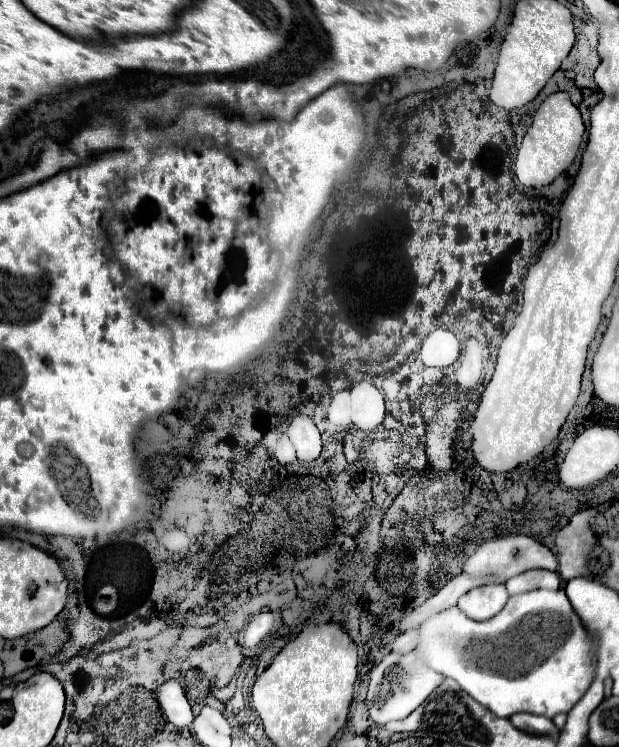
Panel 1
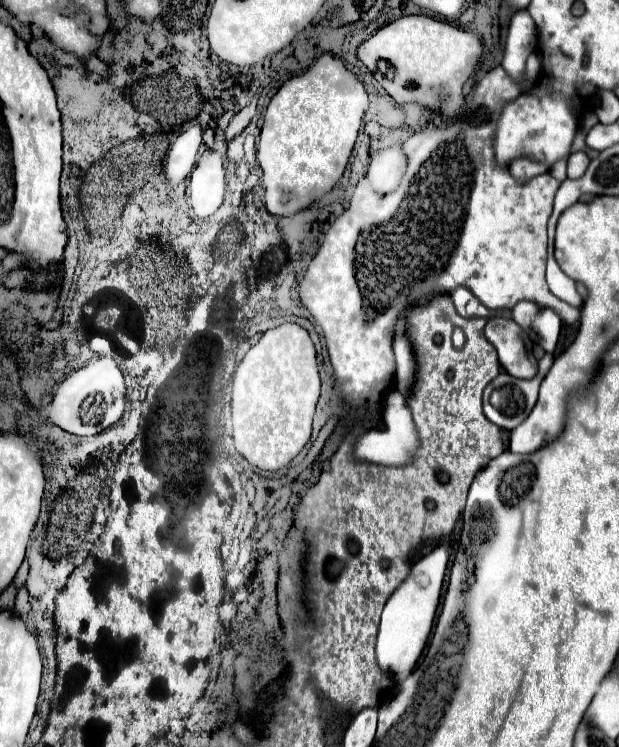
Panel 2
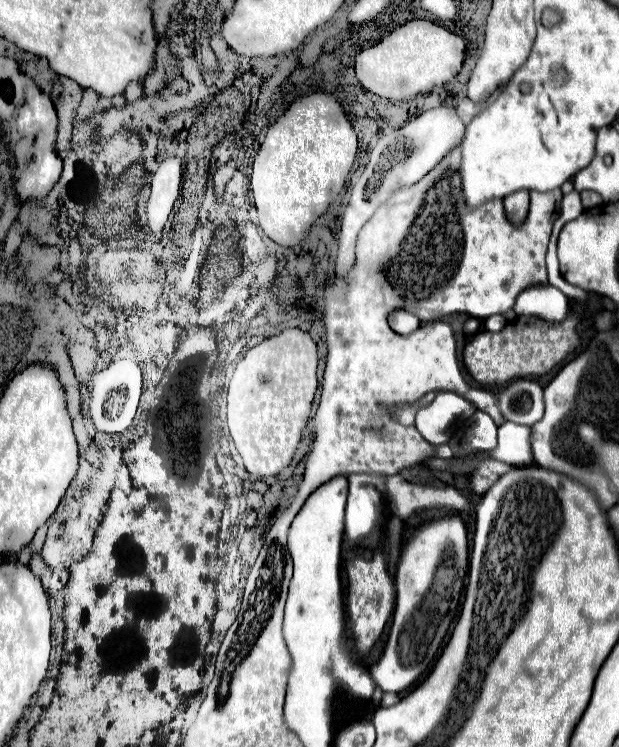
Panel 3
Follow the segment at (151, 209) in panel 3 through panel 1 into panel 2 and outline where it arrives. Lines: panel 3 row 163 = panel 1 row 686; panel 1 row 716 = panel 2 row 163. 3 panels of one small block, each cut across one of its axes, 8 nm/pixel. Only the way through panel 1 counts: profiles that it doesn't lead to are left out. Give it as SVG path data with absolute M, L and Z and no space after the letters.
M194 124L170 146L166 156L166 180L168 184L180 184L192 170L196 162L198 148L202 144L202 126Z

